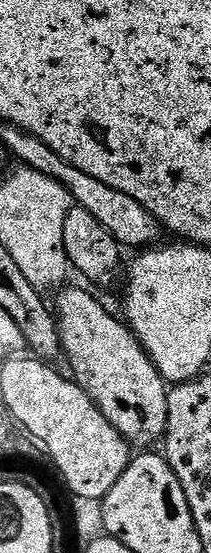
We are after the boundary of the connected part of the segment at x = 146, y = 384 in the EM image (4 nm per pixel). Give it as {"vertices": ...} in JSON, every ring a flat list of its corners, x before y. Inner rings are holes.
{"vertices":[[66,290,58,298,56,305,56,321,58,323,58,335,62,341,61,353,66,354,70,366,74,369,73,381,78,387,100,408,100,412,126,437,126,441,138,448,150,448,154,441,161,439,166,432,166,420,168,418,168,383,162,374,154,366,153,360,146,354,138,342,138,337,129,325,121,317,113,318,92,295,86,290]]}

